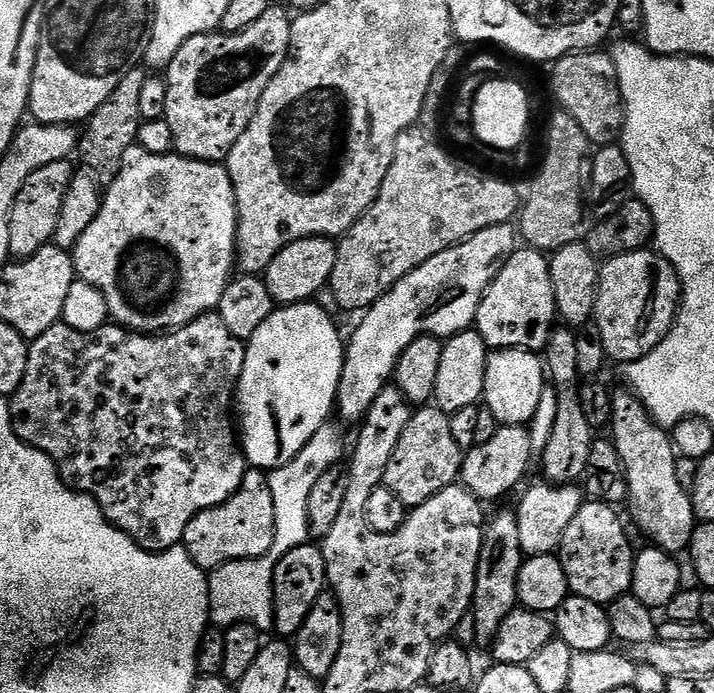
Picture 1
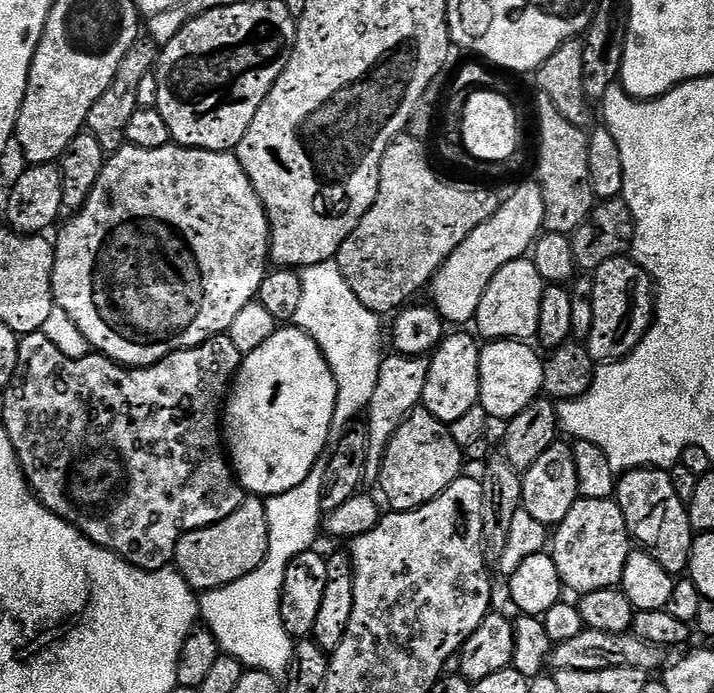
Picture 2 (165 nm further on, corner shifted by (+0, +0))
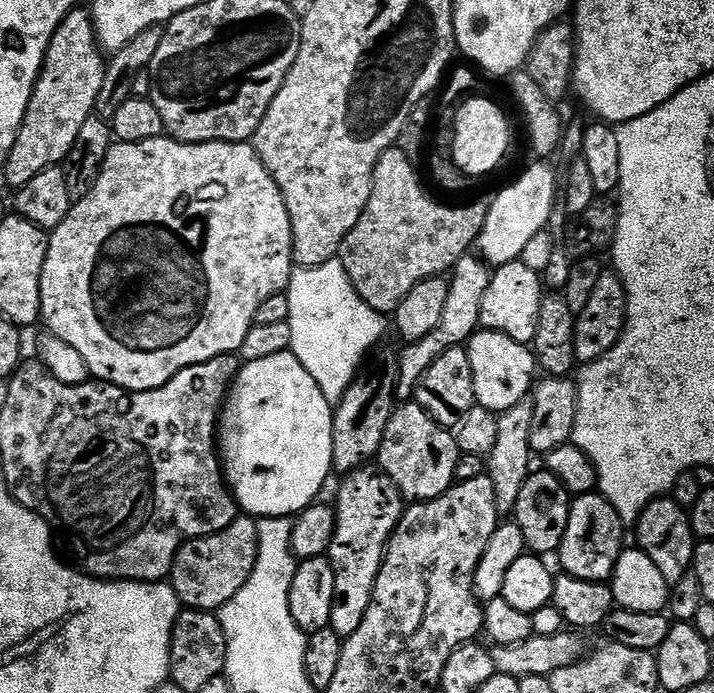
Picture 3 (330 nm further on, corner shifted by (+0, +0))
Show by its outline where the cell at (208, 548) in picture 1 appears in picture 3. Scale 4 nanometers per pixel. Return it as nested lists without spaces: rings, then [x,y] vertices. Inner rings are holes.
[[[247,514],[237,515],[226,530],[218,530],[197,540],[187,540],[176,551],[172,563],[170,583],[185,609],[197,608],[200,612],[216,612],[246,586],[250,574],[256,569],[258,542],[257,521]]]

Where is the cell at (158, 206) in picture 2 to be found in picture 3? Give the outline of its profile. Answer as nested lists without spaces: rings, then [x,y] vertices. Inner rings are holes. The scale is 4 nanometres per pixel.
[[[167,134],[146,142],[116,142],[106,154],[106,162],[90,194],[75,201],[68,217],[57,228],[51,229],[46,262],[42,266],[40,320],[51,335],[62,338],[66,346],[78,350],[82,362],[97,381],[125,388],[128,392],[145,392],[166,386],[174,374],[190,366],[210,362],[210,358],[239,353],[246,334],[250,334],[252,325],[256,323],[258,306],[262,306],[266,298],[274,298],[274,294],[284,292],[293,271],[290,214],[274,178],[251,143],[227,144],[215,140],[209,144],[184,144]]]

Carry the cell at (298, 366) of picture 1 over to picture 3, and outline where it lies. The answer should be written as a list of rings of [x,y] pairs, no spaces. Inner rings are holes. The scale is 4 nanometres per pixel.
[[[291,350],[282,354],[273,354],[271,358],[262,358],[259,362],[250,362],[241,367],[240,373],[236,375],[236,381],[228,390],[228,399],[225,400],[223,409],[218,421],[218,455],[222,461],[222,471],[225,481],[236,497],[236,503],[247,515],[253,518],[267,518],[270,516],[295,517],[297,514],[309,508],[317,499],[316,496],[324,488],[328,475],[333,475],[332,467],[332,413],[333,405],[326,402],[322,390],[318,390],[318,382],[310,378],[310,370],[298,362],[298,358]]]

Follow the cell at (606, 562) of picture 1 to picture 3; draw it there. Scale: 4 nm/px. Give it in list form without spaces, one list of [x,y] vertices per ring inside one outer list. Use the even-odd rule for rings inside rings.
[[[588,492],[585,496],[575,497],[571,501],[569,521],[566,523],[566,532],[562,536],[558,551],[560,564],[564,567],[561,569],[574,578],[611,581],[614,566],[626,547],[624,532],[626,532],[626,526],[620,521],[618,510],[610,506],[605,496]]]

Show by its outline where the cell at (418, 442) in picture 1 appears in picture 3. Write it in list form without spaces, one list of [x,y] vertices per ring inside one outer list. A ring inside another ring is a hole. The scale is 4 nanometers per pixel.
[[[404,402],[393,411],[386,434],[382,434],[378,468],[392,479],[405,501],[423,502],[446,495],[456,480],[460,458],[455,435],[434,422],[420,404]]]

